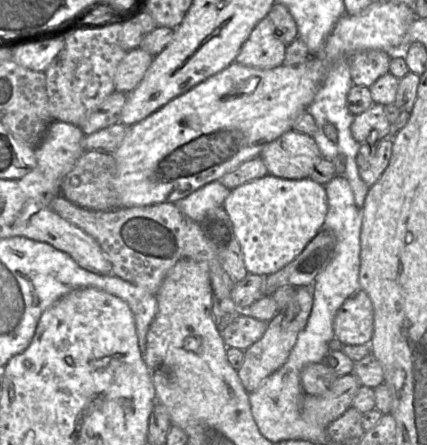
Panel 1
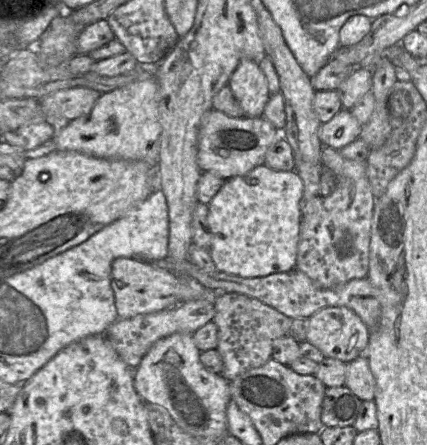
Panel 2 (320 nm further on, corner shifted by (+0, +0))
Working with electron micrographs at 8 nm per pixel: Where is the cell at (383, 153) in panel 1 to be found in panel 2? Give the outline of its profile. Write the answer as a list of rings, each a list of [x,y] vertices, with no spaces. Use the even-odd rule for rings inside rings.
[[[324,145],[321,160],[323,167],[335,175],[336,189],[329,196],[318,195],[302,205],[296,269],[304,272],[319,287],[332,289],[368,275],[371,225],[376,199],[368,179],[366,161],[346,159],[340,151]]]

